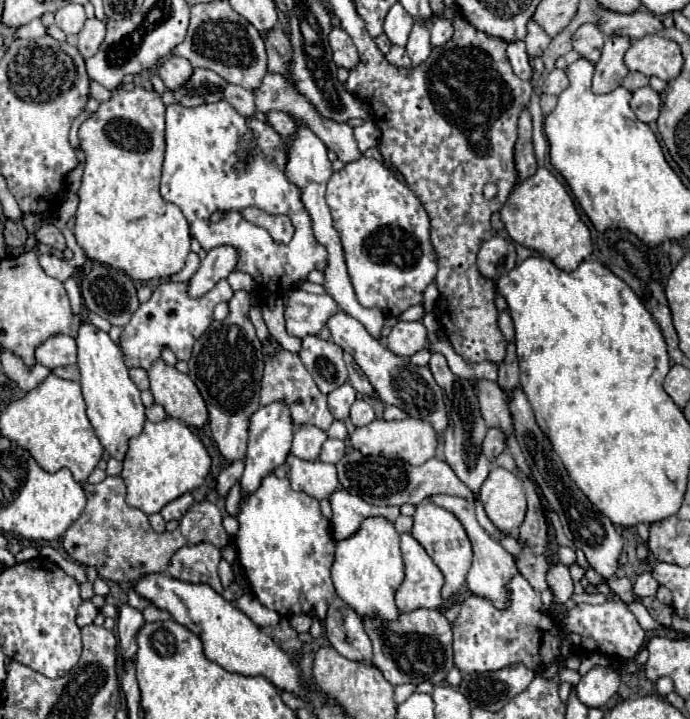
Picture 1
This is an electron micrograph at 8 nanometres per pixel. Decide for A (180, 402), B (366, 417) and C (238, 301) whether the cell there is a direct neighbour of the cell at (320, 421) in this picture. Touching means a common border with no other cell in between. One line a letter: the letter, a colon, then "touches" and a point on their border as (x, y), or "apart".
A: apart
B: apart
C: touches (261, 381)

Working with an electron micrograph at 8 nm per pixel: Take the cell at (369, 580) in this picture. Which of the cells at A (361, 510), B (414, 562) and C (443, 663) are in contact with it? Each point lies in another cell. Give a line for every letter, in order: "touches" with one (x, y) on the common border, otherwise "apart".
A: touches (361, 523)
B: touches (404, 573)
C: touches (381, 617)

